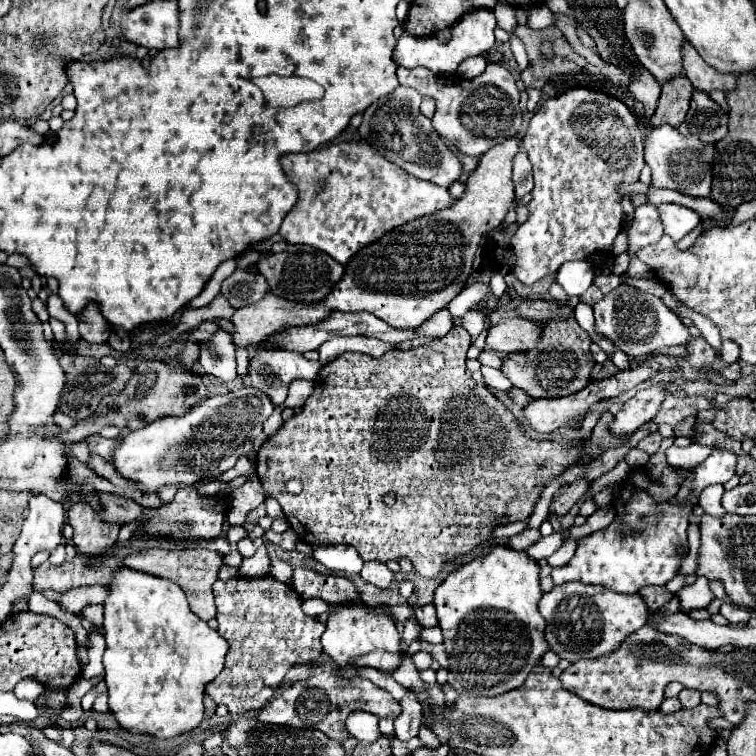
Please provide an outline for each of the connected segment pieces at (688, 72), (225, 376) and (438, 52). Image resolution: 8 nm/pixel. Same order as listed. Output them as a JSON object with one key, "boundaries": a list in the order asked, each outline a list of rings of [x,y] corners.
{"boundaries":[[[[685,41],[683,45],[683,65],[685,65],[685,77],[693,83],[697,91],[709,93],[713,89],[721,91],[735,89],[735,75],[719,73],[717,69],[707,65],[705,59],[697,53],[697,49],[689,45],[689,41]]],[[[219,329],[205,343],[199,343],[201,355],[199,365],[203,373],[213,375],[219,381],[233,381],[237,377],[235,371],[235,345],[227,331]]],[[[477,9],[473,13],[467,13],[465,17],[461,17],[461,21],[457,21],[457,25],[451,27],[451,41],[449,43],[439,43],[435,37],[411,37],[407,33],[401,35],[401,39],[397,41],[395,49],[393,49],[393,61],[397,65],[403,67],[427,67],[437,75],[443,73],[455,73],[457,65],[467,59],[467,57],[475,57],[475,55],[485,55],[489,49],[495,47],[495,35],[493,29],[497,27],[495,23],[495,15],[489,9]]]]}

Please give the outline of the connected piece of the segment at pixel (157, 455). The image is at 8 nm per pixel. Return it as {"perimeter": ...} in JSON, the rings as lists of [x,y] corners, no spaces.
{"perimeter":[[[253,387],[209,397],[181,417],[163,417],[137,431],[125,431],[113,465],[119,475],[143,483],[147,489],[215,477],[225,473],[239,457],[252,454],[255,435],[263,431],[263,421],[273,411],[273,401]]]}

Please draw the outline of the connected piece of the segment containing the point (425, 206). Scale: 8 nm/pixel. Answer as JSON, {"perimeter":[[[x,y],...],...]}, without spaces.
{"perimeter":[[[335,143],[329,147],[315,149],[311,153],[289,153],[281,157],[281,167],[287,179],[299,191],[297,203],[281,223],[281,237],[287,243],[303,243],[321,249],[341,265],[345,265],[349,257],[355,255],[361,247],[369,245],[371,241],[377,241],[383,233],[391,231],[393,227],[403,225],[409,219],[445,209],[455,201],[445,187],[433,185],[431,181],[421,181],[417,177],[409,177],[409,173],[389,163],[369,143]]]}

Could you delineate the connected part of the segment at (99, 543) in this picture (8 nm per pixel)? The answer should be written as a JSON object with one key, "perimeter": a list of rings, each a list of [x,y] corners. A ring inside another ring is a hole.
{"perimeter":[[[71,503],[67,509],[67,523],[73,527],[73,545],[81,555],[103,555],[111,553],[111,547],[117,543],[121,525],[111,525],[97,517],[97,511],[89,509],[85,503]]]}

